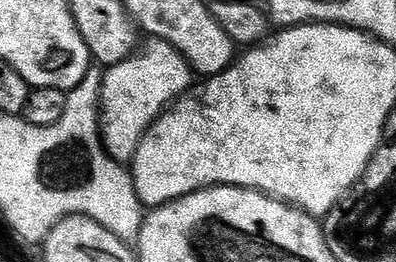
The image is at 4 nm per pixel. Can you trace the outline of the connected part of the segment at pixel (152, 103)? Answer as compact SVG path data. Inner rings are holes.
M154 38L148 43L146 51L129 55L105 69L100 88L100 131L112 154L135 150L145 131L169 104L191 89L194 72L186 57L164 40Z

